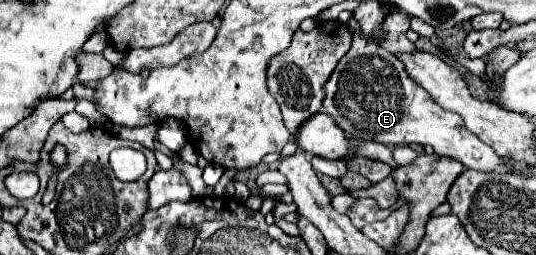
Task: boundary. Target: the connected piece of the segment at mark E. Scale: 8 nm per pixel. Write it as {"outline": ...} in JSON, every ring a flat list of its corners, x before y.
{"outline":[[353,34,353,46,339,60,323,90,325,98,321,110,327,112,347,136,381,142,385,146,433,146,439,156,455,158,471,170,499,174,513,170,463,126,461,116,437,106,431,96,407,76,395,54,383,50,373,38]]}

